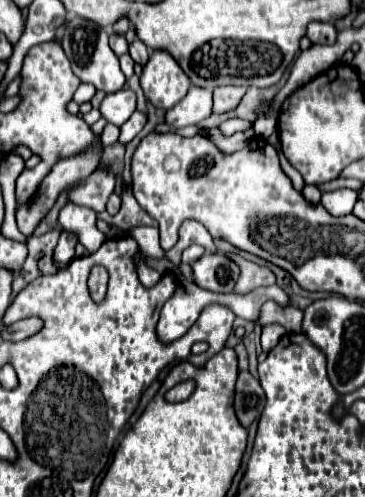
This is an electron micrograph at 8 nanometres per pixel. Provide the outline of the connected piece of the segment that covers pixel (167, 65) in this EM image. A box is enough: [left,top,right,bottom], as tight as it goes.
[139,50,191,110]

